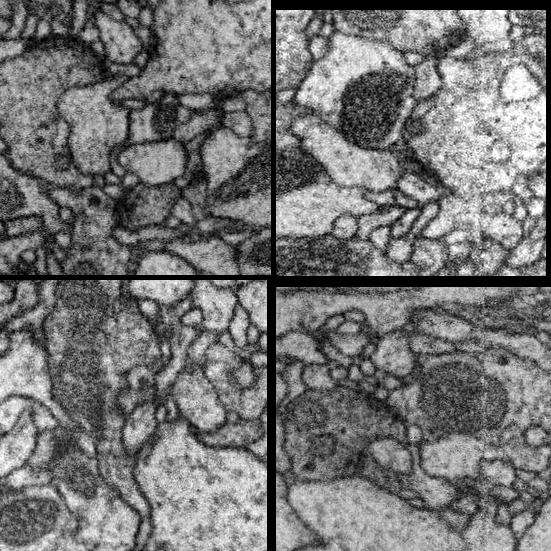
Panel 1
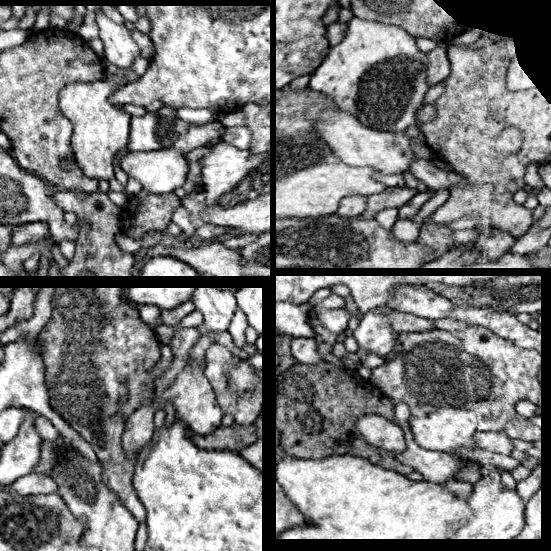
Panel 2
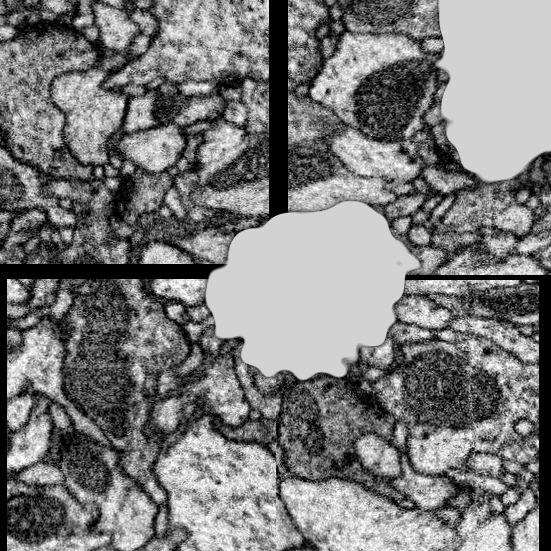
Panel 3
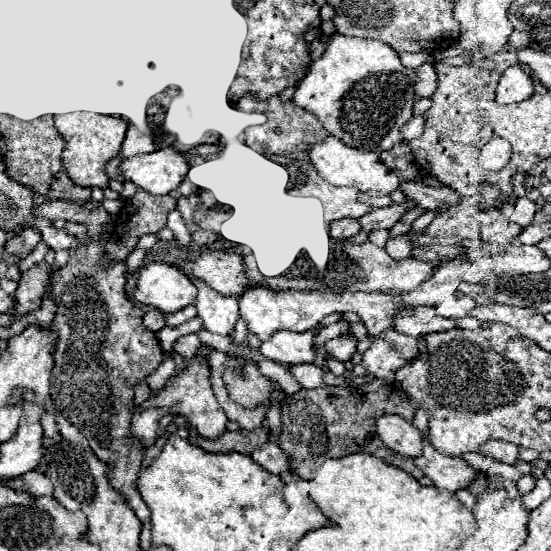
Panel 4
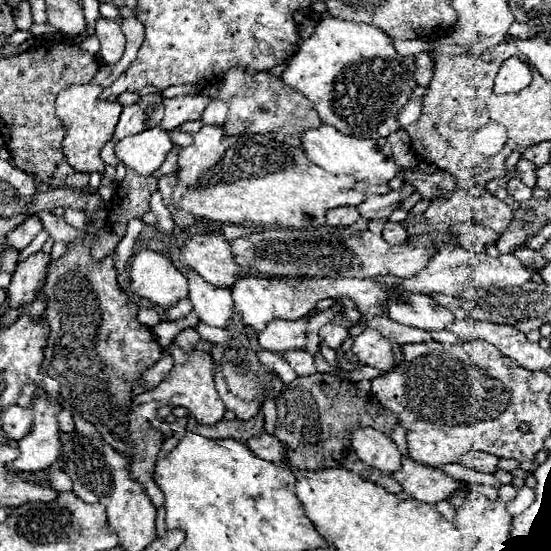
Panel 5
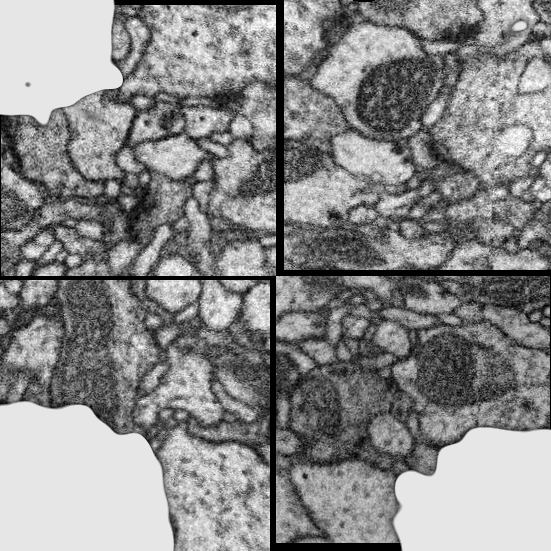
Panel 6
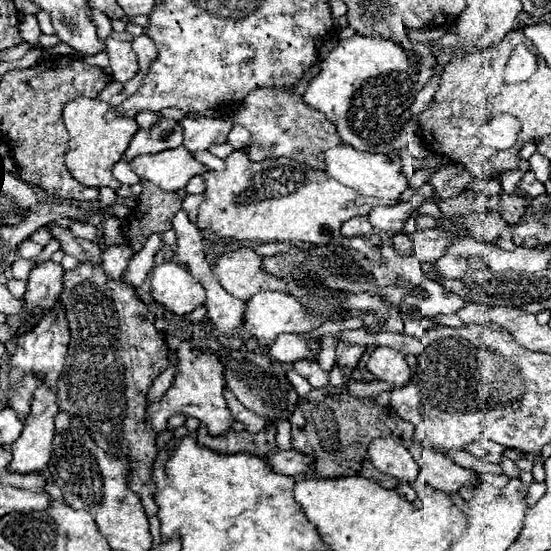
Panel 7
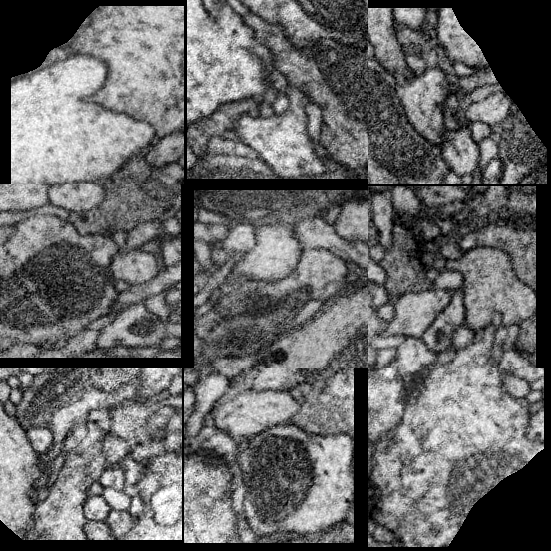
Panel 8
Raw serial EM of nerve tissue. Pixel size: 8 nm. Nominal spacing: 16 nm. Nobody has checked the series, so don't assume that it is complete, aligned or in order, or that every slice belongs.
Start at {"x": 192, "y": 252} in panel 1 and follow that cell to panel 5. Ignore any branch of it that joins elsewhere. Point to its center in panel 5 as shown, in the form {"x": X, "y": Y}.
{"x": 212, "y": 258}

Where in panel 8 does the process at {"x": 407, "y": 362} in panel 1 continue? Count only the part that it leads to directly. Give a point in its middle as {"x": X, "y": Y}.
{"x": 136, "y": 267}

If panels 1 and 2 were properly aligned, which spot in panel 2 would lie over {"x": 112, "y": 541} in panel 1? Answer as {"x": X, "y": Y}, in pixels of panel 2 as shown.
{"x": 112, "y": 548}

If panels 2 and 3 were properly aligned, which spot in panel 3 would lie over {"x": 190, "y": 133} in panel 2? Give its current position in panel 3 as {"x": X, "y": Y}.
{"x": 190, "y": 107}

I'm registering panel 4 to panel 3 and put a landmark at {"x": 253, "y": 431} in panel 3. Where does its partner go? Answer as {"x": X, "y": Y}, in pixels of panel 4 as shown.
{"x": 232, "y": 442}

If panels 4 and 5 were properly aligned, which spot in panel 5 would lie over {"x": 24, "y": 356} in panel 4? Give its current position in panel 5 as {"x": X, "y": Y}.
{"x": 13, "y": 350}

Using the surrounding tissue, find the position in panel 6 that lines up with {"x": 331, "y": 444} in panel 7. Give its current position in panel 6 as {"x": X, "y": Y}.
{"x": 331, "y": 425}

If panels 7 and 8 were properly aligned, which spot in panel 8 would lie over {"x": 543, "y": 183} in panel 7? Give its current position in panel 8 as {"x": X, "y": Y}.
{"x": 104, "y": 488}

